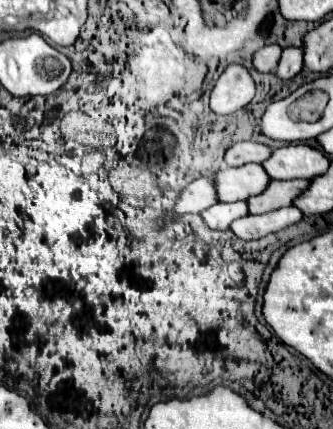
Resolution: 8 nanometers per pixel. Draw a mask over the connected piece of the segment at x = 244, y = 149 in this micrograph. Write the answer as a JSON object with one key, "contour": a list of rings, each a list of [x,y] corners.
{"contour":[[[241,141],[241,143],[235,143],[225,153],[225,163],[229,167],[241,167],[245,163],[263,163],[265,157],[269,157],[269,153],[273,153],[269,145],[263,145],[257,141]]]}

